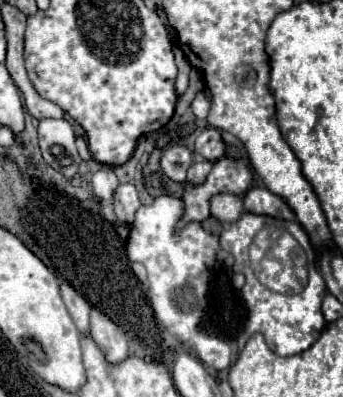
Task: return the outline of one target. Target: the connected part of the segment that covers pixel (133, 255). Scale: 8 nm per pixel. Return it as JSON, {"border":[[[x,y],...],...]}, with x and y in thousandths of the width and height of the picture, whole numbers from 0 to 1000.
{"border":[[[469,491],[446,506],[446,516],[417,516],[394,557],[382,567],[382,592],[370,607],[370,647],[376,657],[411,657],[434,693],[434,738],[440,773],[452,798],[487,824],[499,844],[522,859],[539,859],[563,874],[574,899],[633,935],[673,924],[673,879],[668,869],[627,844],[609,844],[580,829],[586,798],[603,768],[603,718],[615,698],[615,678],[627,673],[627,642],[638,627],[638,602],[603,582],[580,562],[551,562],[534,587],[510,592],[510,557],[528,547],[534,516],[516,496]]]}

